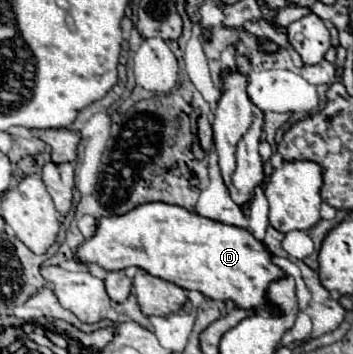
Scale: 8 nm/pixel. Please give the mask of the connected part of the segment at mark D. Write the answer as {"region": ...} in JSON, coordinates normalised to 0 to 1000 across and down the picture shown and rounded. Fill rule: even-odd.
{"region":[[[416,571],[365,593],[348,610],[286,616],[275,633],[275,661],[218,695],[212,729],[229,746],[275,746],[297,763],[354,763],[365,751],[388,751],[524,819],[564,819],[586,842],[660,847],[677,870],[751,870],[756,881],[773,881],[773,864],[751,847],[756,808],[762,797],[807,780],[807,768],[768,740],[762,706],[734,678],[722,678],[711,655],[671,638],[598,627],[592,616],[467,571]]]}

